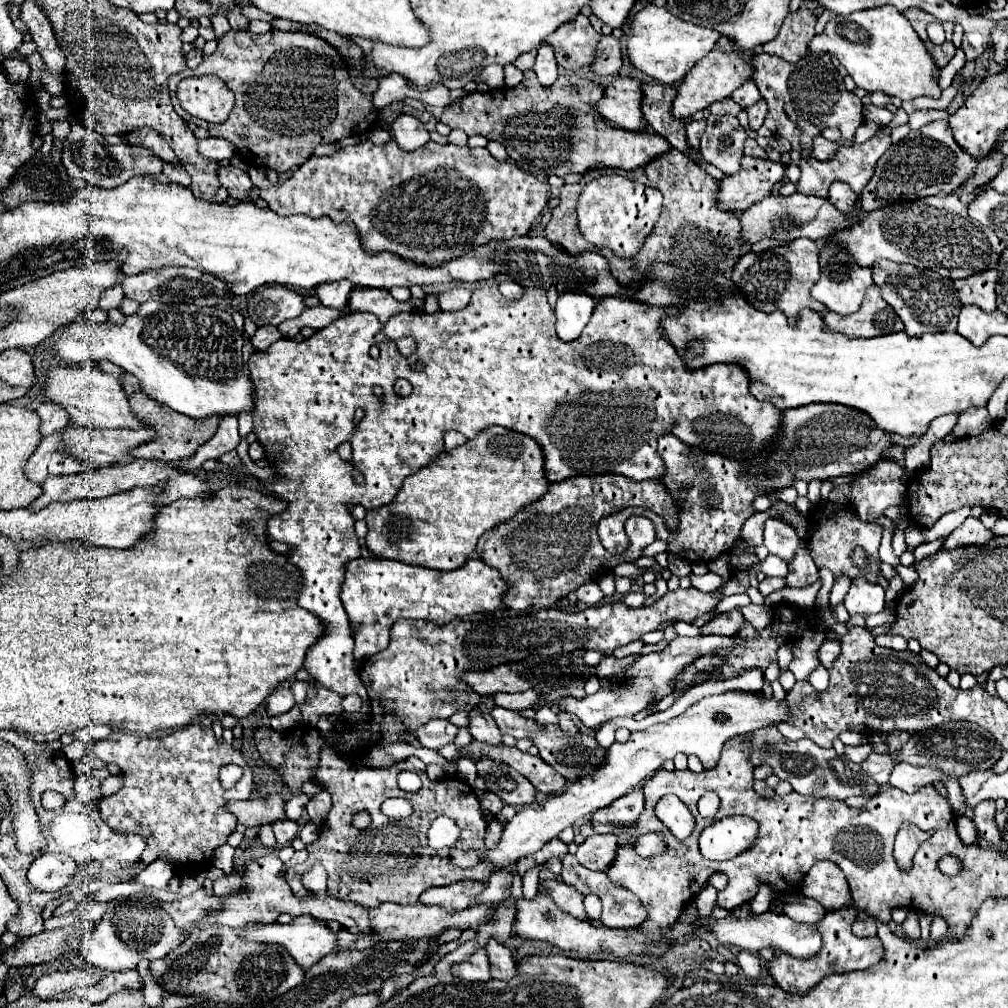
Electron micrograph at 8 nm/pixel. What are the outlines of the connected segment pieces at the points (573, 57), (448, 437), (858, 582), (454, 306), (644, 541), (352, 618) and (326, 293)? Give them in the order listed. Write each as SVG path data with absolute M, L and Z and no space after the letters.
M577 14L573 22L559 26L543 44L553 46L557 64L567 70L589 68L593 64L593 50L595 44L601 40L601 34L593 30L587 16Z
M447 430L443 434L443 442L445 442L445 448L455 448L457 444L463 444L465 442L465 436L461 432L455 432L455 430Z
M861 576L853 580L843 604L849 614L861 614L861 616L877 614L883 612L885 608L885 590L879 584L867 582Z
M455 286L455 288L449 288L441 294L437 294L437 304L441 310L461 310L469 304L469 298L471 298L469 288Z
M633 516L633 518L627 520L627 528L625 530L627 530L627 536L631 540L631 546L629 546L629 550L625 554L621 554L621 562L637 560L641 556L641 550L655 540L653 522L643 518L643 516Z
M357 558L345 566L345 580L341 586L341 602L351 626L355 628L355 660L363 662L379 650L385 650L389 644L391 624L399 618L423 618L441 626L453 618L505 608L501 602L501 594L505 590L507 582L499 576L499 572L491 566L485 566L479 558L469 558L465 566L451 572L409 566L397 560Z
M339 280L339 282L325 282L325 286L319 286L315 290L315 296L319 298L319 302L323 306L329 306L329 308L337 308L341 310L347 300L349 300L349 294L353 290L353 284L349 280Z

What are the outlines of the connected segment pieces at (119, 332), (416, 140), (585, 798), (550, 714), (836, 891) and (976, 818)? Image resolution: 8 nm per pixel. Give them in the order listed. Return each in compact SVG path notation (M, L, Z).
M149 300L141 304L141 308L131 314L123 324L103 322L95 324L89 320L73 322L63 328L57 336L55 352L61 360L69 366L85 366L97 364L99 360L109 360L121 366L125 372L137 376L141 390L173 408L179 414L185 414L195 420L205 420L209 416L237 416L241 412L249 412L255 406L255 386L251 378L243 370L243 336L233 324L231 312L217 306L217 308L197 308L193 304L163 304Z
M401 114L393 124L391 130L395 134L395 140L401 150L417 150L425 142L429 142L429 132L425 124L411 116L411 114Z
M723 692L719 696L707 696L703 700L699 700L697 704L689 706L681 716L665 722L665 724L655 724L649 726L647 730L641 732L631 732L627 742L613 742L611 748L607 750L607 758L605 762L589 776L581 776L573 782L569 782L569 786L565 788L563 794L549 798L541 808L523 808L521 812L515 814L513 820L509 820L507 828L503 830L503 836L497 844L497 848L493 850L485 850L483 856L479 858L475 850L469 852L461 852L457 848L453 848L453 856L451 862L467 868L467 866L475 866L479 862L485 862L489 866L497 866L497 868L507 868L513 866L521 856L531 856L535 854L543 844L547 844L551 838L557 838L557 834L561 830L565 830L567 826L573 826L579 818L585 818L589 814L593 814L599 808L609 806L611 802L615 802L617 798L621 798L623 794L627 794L631 788L639 786L645 778L649 778L651 774L655 774L665 760L675 758L677 752L681 754L695 754L703 768L713 768L719 762L719 754L723 744L737 736L737 734L749 734L757 728L769 726L769 724L779 724L779 722L787 722L791 714L789 704L783 700L775 700L775 698L765 698L761 694L753 694L753 692Z
M539 708L535 718L533 718L537 724L557 724L557 714L551 710L551 708Z
M817 862L803 880L803 890L807 898L817 900L825 910L835 910L849 904L847 880L833 862Z
M985 800L981 804L977 804L973 808L973 822L981 834L981 838L985 838L991 846L999 846L1001 842L1001 832L997 830L997 824L993 820L995 814L995 802L993 800Z

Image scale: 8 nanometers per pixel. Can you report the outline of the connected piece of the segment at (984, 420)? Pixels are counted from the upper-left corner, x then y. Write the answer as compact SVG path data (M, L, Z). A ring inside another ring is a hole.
M965 410L965 414L959 416L959 422L953 428L953 434L957 438L977 436L977 434L989 430L991 424L993 424L993 420L991 420L987 410Z

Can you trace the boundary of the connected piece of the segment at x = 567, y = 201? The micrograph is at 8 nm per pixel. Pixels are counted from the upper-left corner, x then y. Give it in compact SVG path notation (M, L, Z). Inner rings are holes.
M587 172L581 182L577 184L565 184L561 186L561 202L553 208L551 222L545 226L545 236L553 242L569 250L571 254L579 254L581 250L591 250L589 242L583 238L579 226L577 226L577 212L575 204L583 190L583 186L593 178L593 172Z

